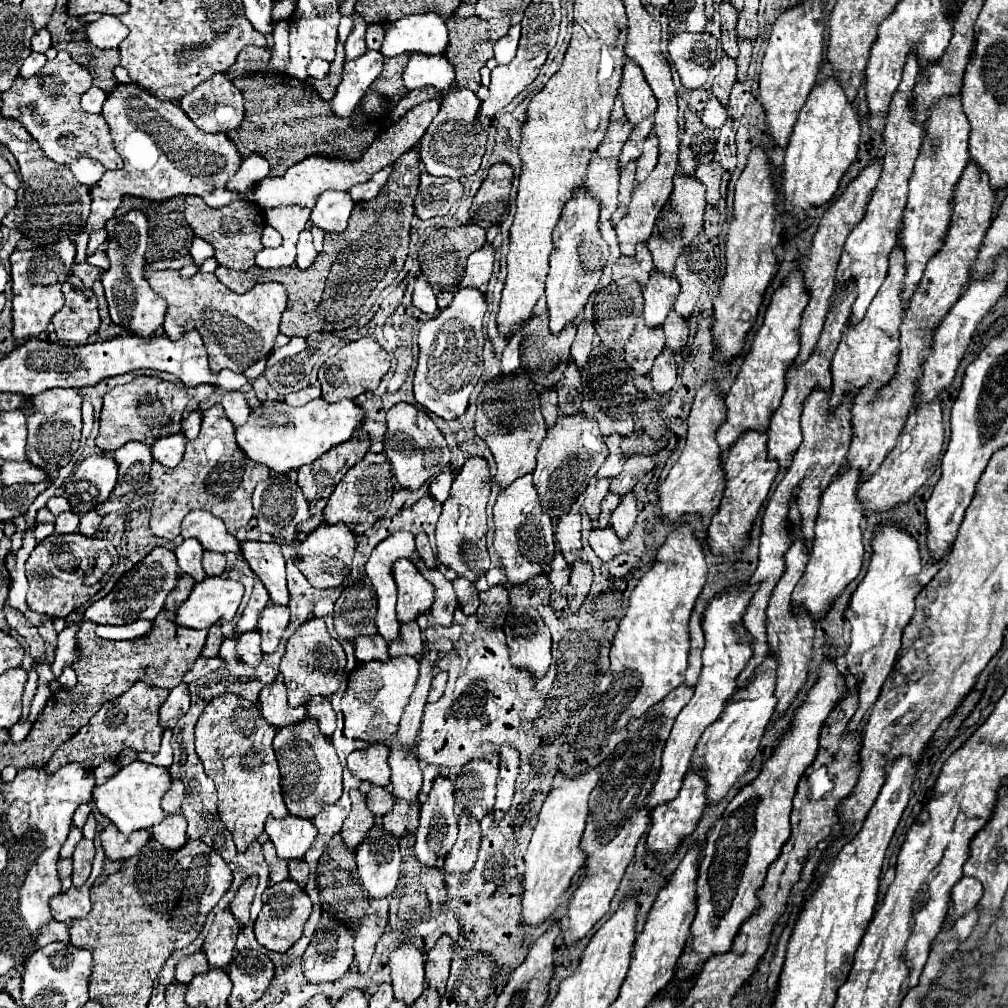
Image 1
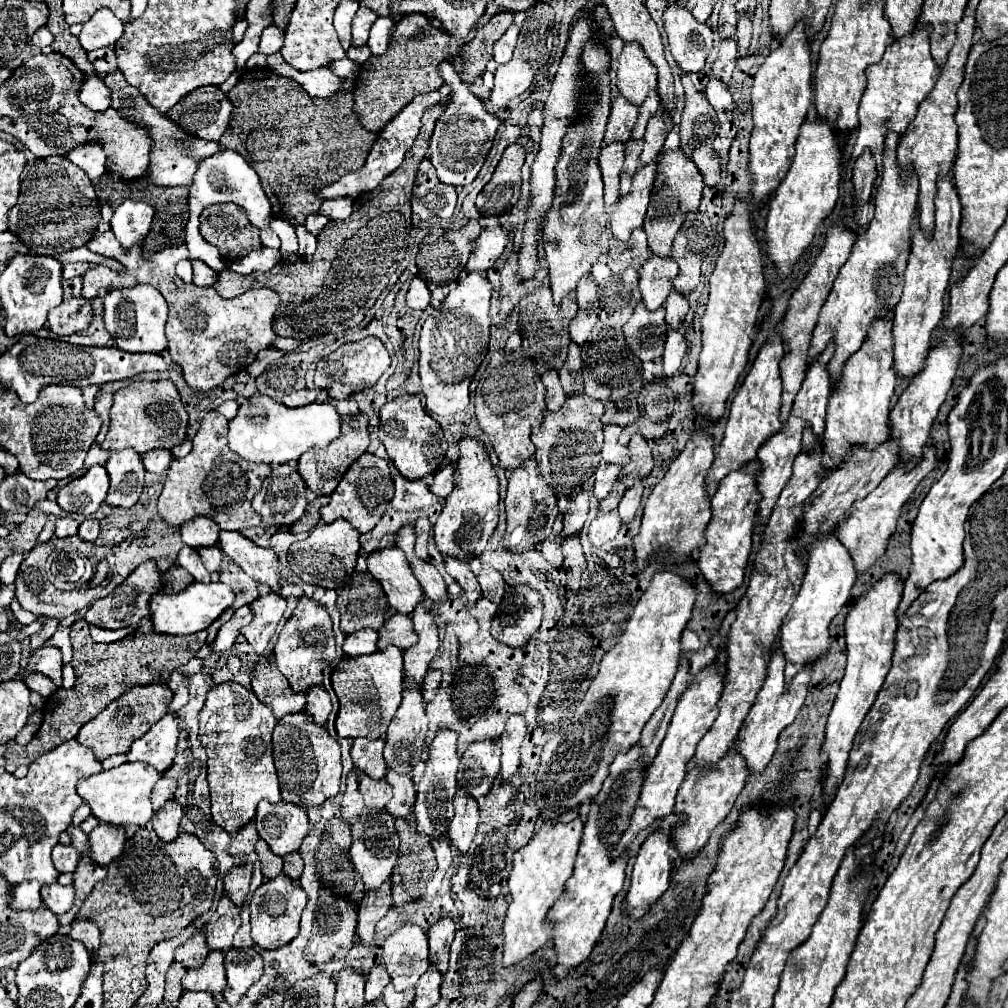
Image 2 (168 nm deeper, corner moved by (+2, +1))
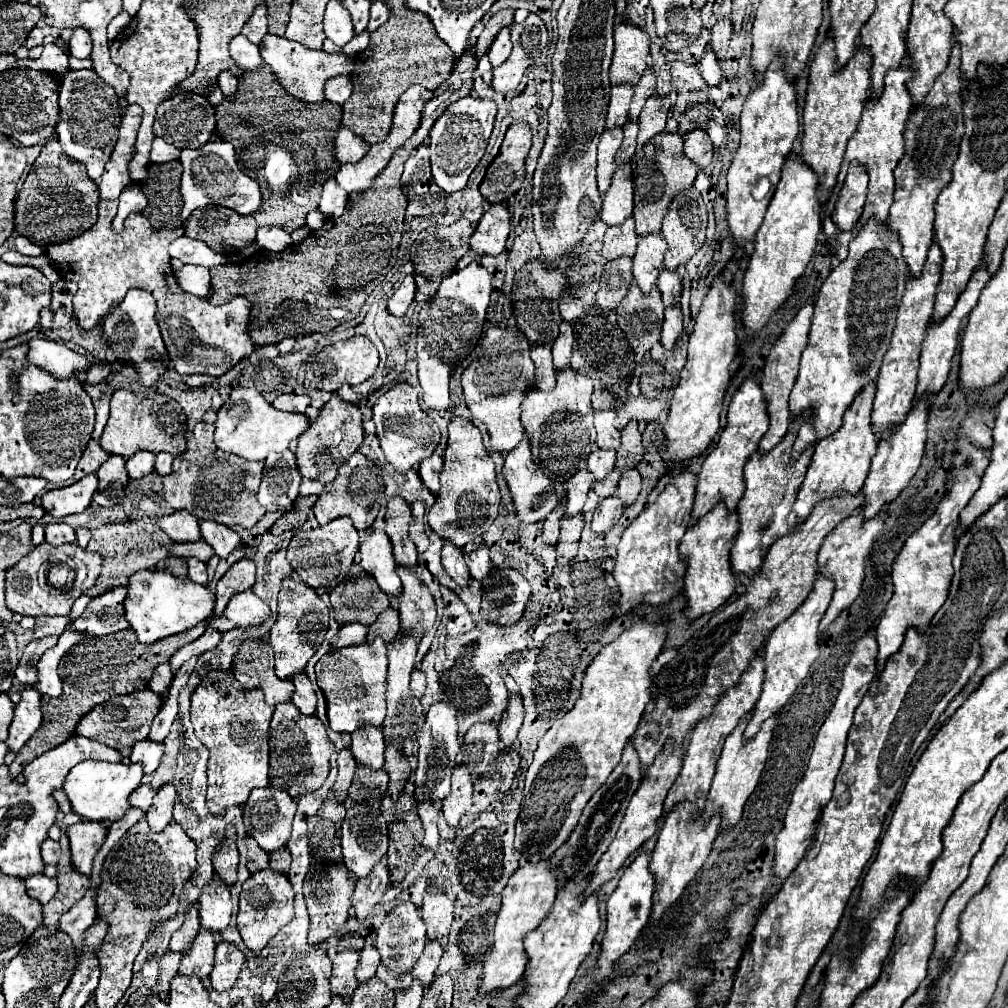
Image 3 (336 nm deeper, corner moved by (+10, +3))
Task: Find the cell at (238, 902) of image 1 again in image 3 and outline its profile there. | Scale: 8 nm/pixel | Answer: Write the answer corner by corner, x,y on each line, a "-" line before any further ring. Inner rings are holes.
232,840
232,848
218,848
218,850
212,854
212,862
214,862
214,870
218,872
216,876
220,876
228,886
236,882
238,850
236,850
234,840

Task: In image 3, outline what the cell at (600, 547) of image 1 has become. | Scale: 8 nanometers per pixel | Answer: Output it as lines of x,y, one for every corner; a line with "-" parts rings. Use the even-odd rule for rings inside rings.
618,496
604,498
593,514
592,530
597,533
609,531
618,522
622,512
624,512
624,504

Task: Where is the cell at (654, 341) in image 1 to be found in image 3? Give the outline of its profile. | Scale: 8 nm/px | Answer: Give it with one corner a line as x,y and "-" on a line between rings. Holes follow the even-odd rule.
632,284
628,294
618,304
616,316
634,352
646,354
660,340
664,316
660,290
654,286
648,294
644,294
636,284

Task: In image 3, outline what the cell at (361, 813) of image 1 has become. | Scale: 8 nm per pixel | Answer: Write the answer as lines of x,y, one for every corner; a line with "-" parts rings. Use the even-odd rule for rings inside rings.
342,750
338,754
338,776
336,776
336,782
334,782
334,788
332,788
340,802
344,802
344,798
348,794
354,770
356,770
356,760
354,760
352,752
350,750

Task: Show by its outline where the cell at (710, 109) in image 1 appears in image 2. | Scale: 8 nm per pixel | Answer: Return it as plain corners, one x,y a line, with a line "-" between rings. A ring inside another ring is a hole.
710,78
704,94
714,110
726,110
732,104
732,96
730,96
728,88
724,84
716,82
716,78

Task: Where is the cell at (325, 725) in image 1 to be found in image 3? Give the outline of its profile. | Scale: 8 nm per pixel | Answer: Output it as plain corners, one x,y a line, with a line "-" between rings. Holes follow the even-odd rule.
294,672
290,680
294,684
292,702
296,704
296,708
302,714
316,714
316,696
314,696
314,690
312,690
308,676
304,672

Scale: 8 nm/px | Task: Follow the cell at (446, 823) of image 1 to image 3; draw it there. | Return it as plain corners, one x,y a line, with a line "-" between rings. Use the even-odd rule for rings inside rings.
434,702
426,714
426,722
418,736
420,752
418,752
418,768
416,768
416,800
440,802
450,794
450,776
456,766
456,756
460,752
458,744
458,724
456,724
456,708
448,702

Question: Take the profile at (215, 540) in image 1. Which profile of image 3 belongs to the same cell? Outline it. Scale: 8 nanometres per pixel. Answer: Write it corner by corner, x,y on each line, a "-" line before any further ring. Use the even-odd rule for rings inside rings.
174,512
158,520
158,526
174,542
196,542
200,538
200,524
190,512

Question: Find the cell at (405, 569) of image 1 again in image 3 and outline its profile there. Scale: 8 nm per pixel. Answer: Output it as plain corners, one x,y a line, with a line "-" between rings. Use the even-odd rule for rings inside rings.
374,530
360,540
360,566
374,576
378,586
390,594
398,596
402,590
396,562
392,556
392,544
384,530

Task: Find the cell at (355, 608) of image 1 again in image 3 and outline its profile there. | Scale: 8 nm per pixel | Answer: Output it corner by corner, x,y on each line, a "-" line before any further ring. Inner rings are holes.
368,574
340,582
330,590
330,604
338,624
360,622
364,626
374,624
376,616
390,606
388,594

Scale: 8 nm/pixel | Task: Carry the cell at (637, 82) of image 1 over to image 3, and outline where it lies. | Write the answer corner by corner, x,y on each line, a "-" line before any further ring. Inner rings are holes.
622,20
614,28
614,44
614,60
610,66
612,84
636,86
642,72
646,70
646,56
650,46
648,32
628,20

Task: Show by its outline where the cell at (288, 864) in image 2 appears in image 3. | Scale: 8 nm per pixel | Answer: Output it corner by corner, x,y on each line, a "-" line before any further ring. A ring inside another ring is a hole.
286,846
270,852
270,868
276,870
276,872
282,872
282,874
288,874
288,870
290,870
290,850

